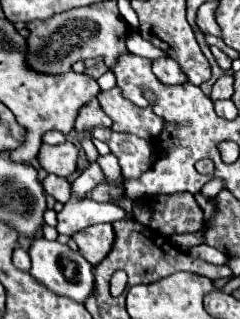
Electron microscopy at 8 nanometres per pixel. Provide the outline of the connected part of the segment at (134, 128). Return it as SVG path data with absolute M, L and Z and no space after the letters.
M112 88L108 92L102 92L98 96L102 110L112 118L112 130L116 132L128 132L136 134L144 140L152 140L162 132L162 120L154 116L148 108L134 108L120 92L118 88Z

